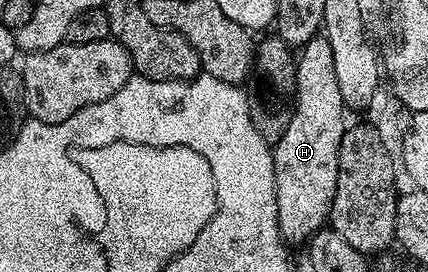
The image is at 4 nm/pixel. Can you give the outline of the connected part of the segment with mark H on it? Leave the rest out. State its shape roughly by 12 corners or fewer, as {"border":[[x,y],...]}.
{"border":[[328,39],[300,46],[272,146],[279,231],[328,222],[347,108]]}

